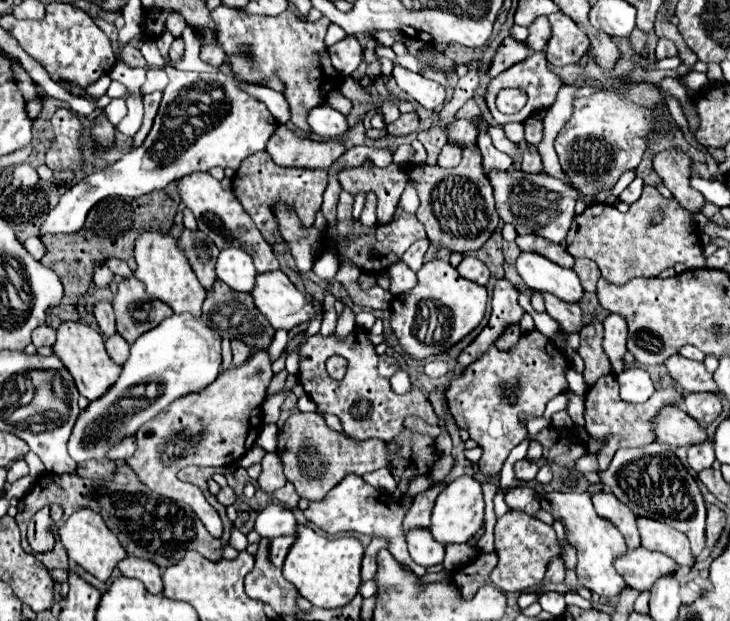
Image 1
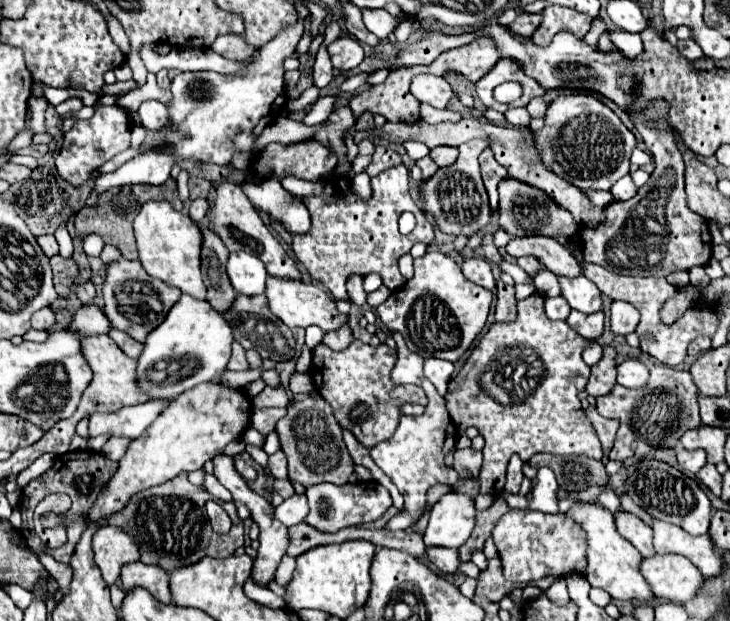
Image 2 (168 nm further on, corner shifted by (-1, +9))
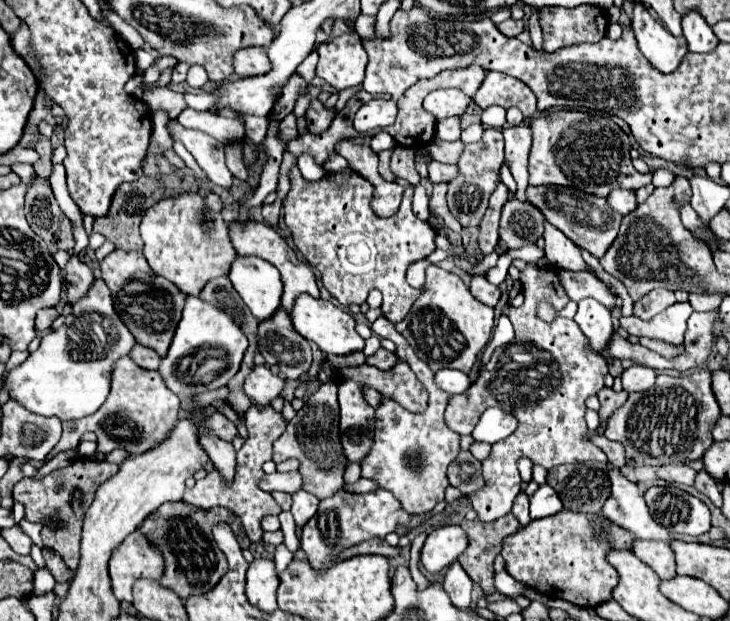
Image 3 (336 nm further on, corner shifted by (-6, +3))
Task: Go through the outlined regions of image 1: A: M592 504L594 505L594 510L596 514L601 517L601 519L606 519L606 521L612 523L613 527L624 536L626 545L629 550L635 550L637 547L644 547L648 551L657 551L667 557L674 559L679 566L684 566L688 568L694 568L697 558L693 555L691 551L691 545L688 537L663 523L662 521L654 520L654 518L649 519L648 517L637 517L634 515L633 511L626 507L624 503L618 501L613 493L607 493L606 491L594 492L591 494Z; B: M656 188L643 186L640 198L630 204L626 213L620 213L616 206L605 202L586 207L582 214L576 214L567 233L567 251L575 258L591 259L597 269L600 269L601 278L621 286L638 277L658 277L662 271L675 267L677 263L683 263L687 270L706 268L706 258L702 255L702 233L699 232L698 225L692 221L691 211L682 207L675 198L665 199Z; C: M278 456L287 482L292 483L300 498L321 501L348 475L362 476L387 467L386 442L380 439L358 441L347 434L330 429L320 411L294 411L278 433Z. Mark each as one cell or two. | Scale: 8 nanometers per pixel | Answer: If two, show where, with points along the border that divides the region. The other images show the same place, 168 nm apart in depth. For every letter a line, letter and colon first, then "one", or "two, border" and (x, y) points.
A: two, border (637, 518), (636, 525), (641, 545)
B: one
C: one

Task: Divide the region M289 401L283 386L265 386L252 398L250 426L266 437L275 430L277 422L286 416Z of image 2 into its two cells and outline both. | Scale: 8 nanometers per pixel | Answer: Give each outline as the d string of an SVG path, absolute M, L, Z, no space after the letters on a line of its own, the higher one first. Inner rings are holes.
M265 386L263 391L259 392L252 398L252 407L268 408L268 407L286 407L289 404L289 397L285 393L283 386Z
M252 407L250 426L266 437L275 430L277 422L287 414L286 407Z

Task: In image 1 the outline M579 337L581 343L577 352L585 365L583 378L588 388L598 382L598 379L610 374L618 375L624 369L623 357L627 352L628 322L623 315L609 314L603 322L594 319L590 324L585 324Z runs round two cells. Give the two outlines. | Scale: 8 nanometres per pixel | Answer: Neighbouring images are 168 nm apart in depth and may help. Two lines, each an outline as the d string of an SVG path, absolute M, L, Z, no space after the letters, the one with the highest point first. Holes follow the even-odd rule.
M609 314L603 321L603 349L616 375L624 369L623 357L627 352L628 322L623 315Z
M594 319L590 324L585 324L579 333L581 339L578 355L583 359L583 378L587 387L592 387L598 379L606 375L615 374L612 362L603 349L603 322Z

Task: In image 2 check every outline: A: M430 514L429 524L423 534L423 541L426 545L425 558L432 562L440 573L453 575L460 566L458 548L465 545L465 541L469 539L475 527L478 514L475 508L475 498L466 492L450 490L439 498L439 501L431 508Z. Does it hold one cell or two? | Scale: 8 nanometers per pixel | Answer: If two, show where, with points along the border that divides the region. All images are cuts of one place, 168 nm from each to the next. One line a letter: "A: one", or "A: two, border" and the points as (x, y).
A: two, border (426, 546), (443, 545), (457, 549)

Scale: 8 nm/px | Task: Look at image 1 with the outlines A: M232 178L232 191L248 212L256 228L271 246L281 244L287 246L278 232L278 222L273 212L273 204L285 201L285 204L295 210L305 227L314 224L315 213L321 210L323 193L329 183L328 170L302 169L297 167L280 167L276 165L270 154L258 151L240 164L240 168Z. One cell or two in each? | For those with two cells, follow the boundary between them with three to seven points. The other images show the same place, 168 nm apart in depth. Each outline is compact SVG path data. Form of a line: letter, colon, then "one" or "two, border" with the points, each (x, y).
A: one

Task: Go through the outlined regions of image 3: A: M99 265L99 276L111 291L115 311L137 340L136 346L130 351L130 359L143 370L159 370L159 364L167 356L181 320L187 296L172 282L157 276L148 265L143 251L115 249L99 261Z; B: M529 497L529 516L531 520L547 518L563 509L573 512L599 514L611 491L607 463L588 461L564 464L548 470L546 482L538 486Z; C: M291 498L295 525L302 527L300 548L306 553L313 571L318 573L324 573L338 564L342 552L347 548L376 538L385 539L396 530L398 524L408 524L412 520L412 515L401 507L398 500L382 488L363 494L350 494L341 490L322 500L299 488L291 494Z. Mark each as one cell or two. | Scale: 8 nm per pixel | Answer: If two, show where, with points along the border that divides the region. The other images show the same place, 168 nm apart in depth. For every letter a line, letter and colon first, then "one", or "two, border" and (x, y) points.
A: two, border (137, 343), (153, 349), (162, 357)
B: two, border (544, 483), (547, 483), (554, 490), (563, 508)
C: two, border (321, 500), (316, 511), (303, 527)

